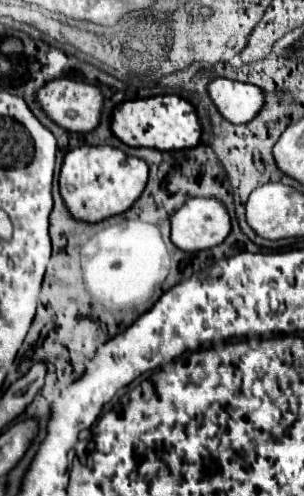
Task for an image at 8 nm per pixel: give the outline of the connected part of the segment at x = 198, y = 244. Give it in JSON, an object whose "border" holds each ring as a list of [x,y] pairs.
{"border":[[[192,197],[172,215],[172,243],[182,251],[220,245],[230,233],[230,217],[218,199]]]}

